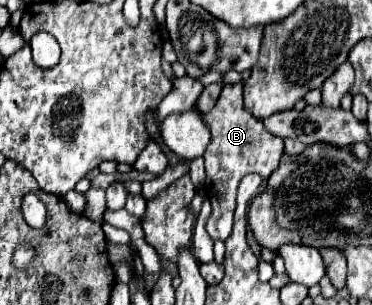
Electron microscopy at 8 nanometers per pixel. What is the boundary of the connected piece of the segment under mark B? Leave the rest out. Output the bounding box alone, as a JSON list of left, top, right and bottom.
[202,83,284,241]

